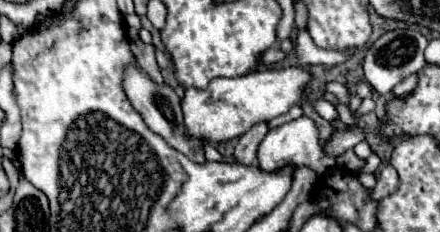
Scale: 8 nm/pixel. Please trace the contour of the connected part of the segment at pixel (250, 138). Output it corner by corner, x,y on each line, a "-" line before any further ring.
258,122
258,126
252,126
246,134
242,134
236,144
236,150
234,150
236,160
242,164
256,164
258,162
256,150
258,150
262,138
266,136
266,132
268,132
268,122

